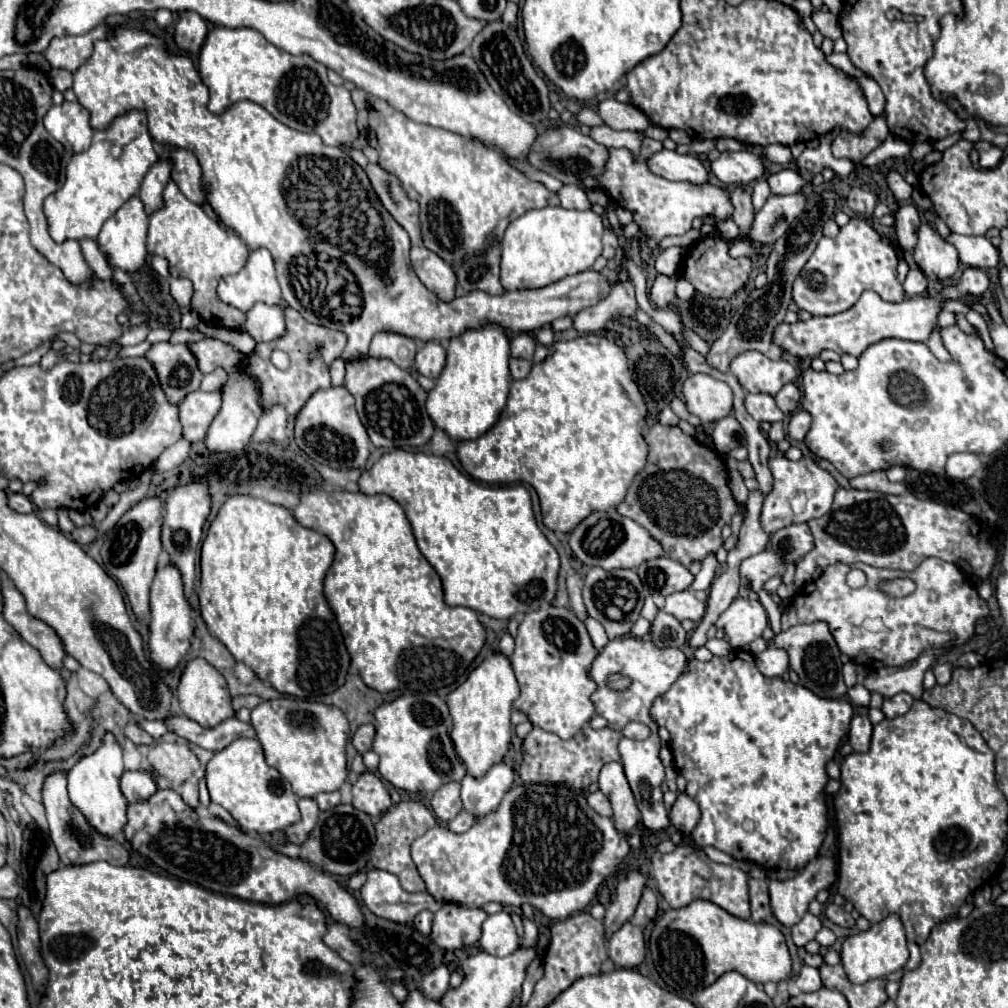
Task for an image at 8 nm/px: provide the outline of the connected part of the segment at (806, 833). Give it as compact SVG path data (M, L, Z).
M735 648L727 656L713 656L707 662L701 660L689 660L687 670L679 676L679 680L659 698L655 698L655 704L651 706L651 718L669 730L671 734L671 752L675 758L675 768L683 778L687 780L687 790L685 794L691 796L699 806L701 806L701 820L697 828L693 830L693 842L699 848L713 846L717 850L723 850L731 854L735 860L749 860L755 862L763 868L803 868L809 860L813 860L823 844L823 838L827 834L827 806L823 800L825 786L827 786L827 774L825 766L827 762L835 756L841 740L847 736L851 718L853 718L853 708L845 698L839 700L823 700L821 696L815 696L809 688L803 688L801 684L793 684L791 680L783 678L767 678L763 676L757 666L755 658L751 652Z

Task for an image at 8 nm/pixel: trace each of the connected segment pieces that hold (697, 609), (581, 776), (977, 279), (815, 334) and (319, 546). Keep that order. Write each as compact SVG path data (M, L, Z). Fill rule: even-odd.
M683 590L683 592L675 592L675 594L667 596L663 610L667 614L673 614L677 620L687 620L689 618L693 622L699 622L705 614L705 602L697 600L693 596L693 592Z
M535 726L523 740L523 762L519 776L525 784L569 784L577 790L587 790L589 784L597 782L599 772L609 762L619 762L617 742L621 734L609 728L593 730L585 726L571 740L561 740L553 732Z
M965 268L963 274L961 274L959 284L941 290L941 298L959 300L959 298L967 298L967 292L977 298L987 288L989 288L989 278L987 278L987 274L983 270L979 270L979 268Z
M863 292L859 302L853 304L849 310L835 314L835 316L813 316L809 320L799 320L795 324L781 322L773 332L773 344L781 350L799 356L799 358L815 358L821 354L823 348L835 350L837 354L851 354L861 356L861 352L885 338L901 338L913 342L927 342L931 330L937 326L937 312L941 308L939 298L929 296L915 296L905 298L903 302L885 302L875 292Z
M241 494L227 498L227 502L221 506L217 518L211 522L207 538L203 542L203 548L201 548L201 590L198 592L198 597L201 600L201 616L209 628L209 634L215 636L217 640L221 640L227 646L227 650L233 654L235 660L253 668L253 672L263 682L269 682L281 694L289 694L295 698L315 698L315 696L335 692L345 682L347 668L349 668L349 654L347 654L347 648L343 644L343 636L339 632L335 616L333 616L333 612L323 596L323 578L333 562L333 554L335 554L335 548L333 548L331 540L315 530L309 530L309 528L303 528L301 524L297 524L293 514L287 508L269 504L269 502L253 498L253 496L241 496Z

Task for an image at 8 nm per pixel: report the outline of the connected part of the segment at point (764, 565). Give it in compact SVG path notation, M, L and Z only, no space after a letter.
M763 550L755 556L749 556L741 562L739 566L739 576L751 580L751 586L755 592L761 590L761 586L773 578L775 574L783 574L785 572L785 564L781 562L781 558L769 550Z

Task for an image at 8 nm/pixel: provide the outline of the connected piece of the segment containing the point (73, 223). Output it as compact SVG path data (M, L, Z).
M129 110L117 116L107 128L95 130L93 142L85 152L73 154L67 166L65 184L47 196L43 212L49 222L49 234L55 242L67 238L97 238L103 222L113 216L123 202L137 194L143 176L157 162L153 138L147 130L147 114Z

